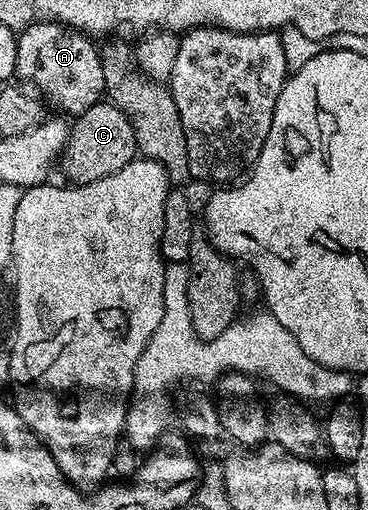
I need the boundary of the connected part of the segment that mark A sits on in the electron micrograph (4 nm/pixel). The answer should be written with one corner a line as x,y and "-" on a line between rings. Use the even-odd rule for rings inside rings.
35,21
21,30
17,39
16,74
19,78
27,77
39,89
41,100
49,108
51,105
62,113
77,115
103,100
106,84
102,54
87,34
57,21

